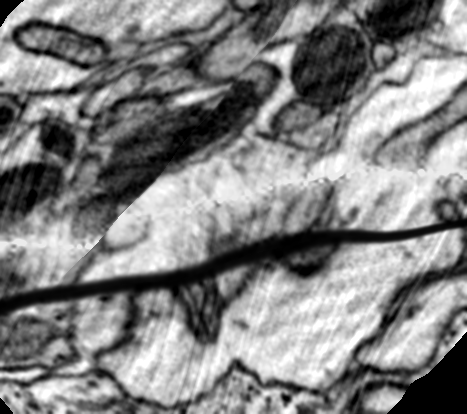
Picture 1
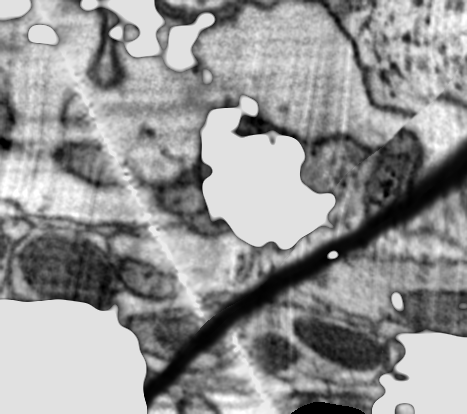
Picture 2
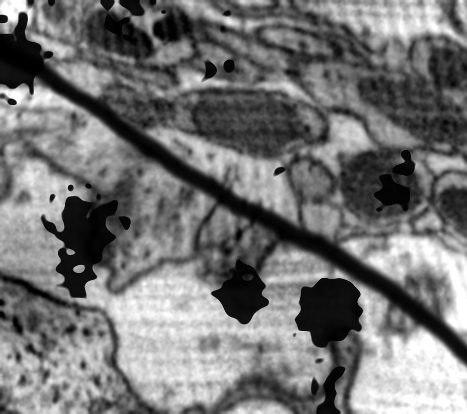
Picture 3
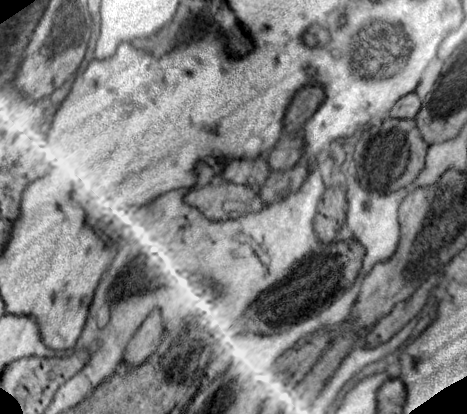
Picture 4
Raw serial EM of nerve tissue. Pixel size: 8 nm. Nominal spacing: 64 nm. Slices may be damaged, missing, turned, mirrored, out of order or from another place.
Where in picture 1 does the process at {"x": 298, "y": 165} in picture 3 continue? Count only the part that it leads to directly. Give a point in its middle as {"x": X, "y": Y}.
{"x": 296, "y": 115}

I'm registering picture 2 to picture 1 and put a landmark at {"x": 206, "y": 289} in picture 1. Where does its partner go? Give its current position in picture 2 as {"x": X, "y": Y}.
{"x": 396, "y": 154}

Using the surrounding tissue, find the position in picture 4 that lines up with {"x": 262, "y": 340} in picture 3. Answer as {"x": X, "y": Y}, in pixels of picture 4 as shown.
{"x": 187, "y": 78}

